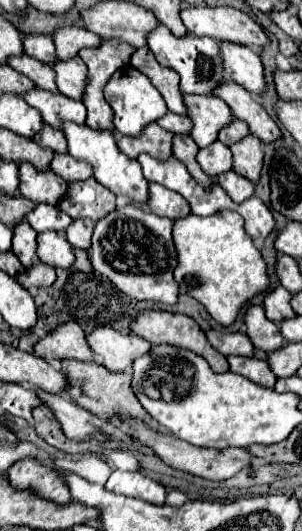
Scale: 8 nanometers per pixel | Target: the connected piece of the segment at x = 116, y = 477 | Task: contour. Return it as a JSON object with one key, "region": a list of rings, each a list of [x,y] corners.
{"region":[[[114,469],[108,483],[106,483],[106,489],[114,491],[114,493],[120,493],[120,495],[126,495],[126,497],[144,499],[152,505],[162,505],[164,499],[166,499],[164,487],[158,481],[154,481],[150,477],[144,477],[138,471],[132,473],[132,471]]]}

